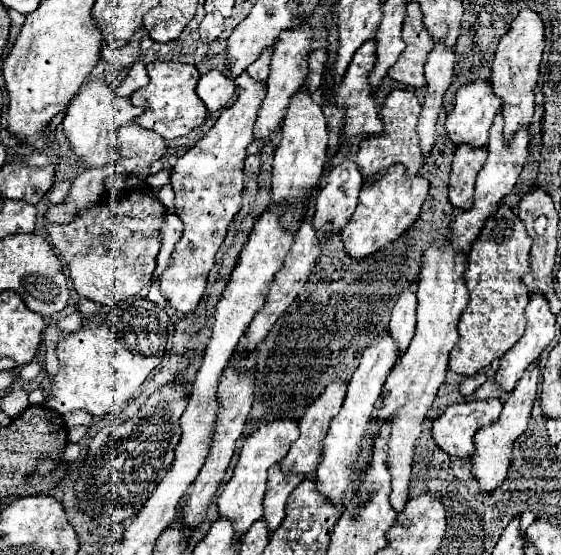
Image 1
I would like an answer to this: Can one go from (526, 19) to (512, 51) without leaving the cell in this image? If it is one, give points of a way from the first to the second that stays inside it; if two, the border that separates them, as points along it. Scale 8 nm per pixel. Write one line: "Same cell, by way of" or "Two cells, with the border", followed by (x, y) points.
Same cell, by way of (527, 37)

